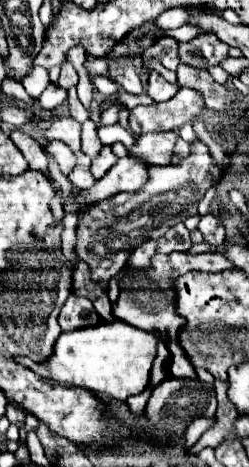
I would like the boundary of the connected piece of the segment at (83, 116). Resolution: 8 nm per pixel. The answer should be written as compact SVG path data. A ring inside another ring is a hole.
M70 88L68 90L68 102L70 102L70 116L78 122L78 124L84 124L88 120L88 112L86 108L80 104L78 96L76 96L76 88Z

